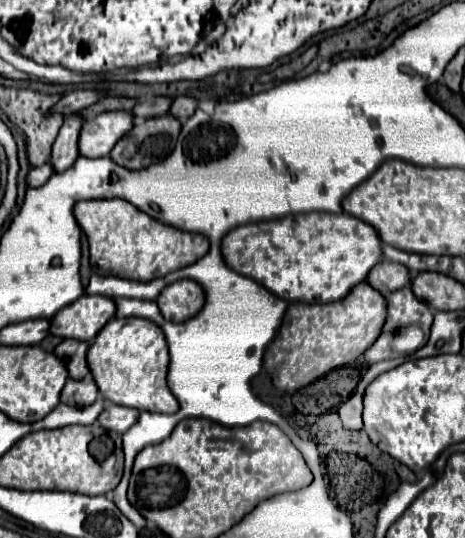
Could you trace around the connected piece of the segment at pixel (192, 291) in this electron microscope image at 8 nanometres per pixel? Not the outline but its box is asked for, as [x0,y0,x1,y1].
[155,279,205,323]

